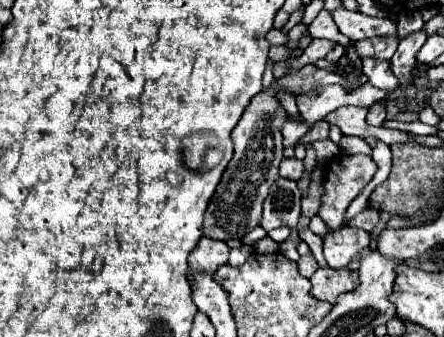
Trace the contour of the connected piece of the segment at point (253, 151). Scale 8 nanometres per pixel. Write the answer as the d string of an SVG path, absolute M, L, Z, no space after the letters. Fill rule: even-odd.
M304 22L296 24L292 30L288 30L288 42L284 44L290 52L290 56L284 60L288 64L286 68L286 76L276 78L266 90L262 90L260 94L256 94L250 104L246 106L240 122L236 124L236 128L232 130L232 138L234 138L234 156L230 160L230 164L226 166L222 180L206 208L204 214L204 236L208 238L216 238L216 240L230 240L230 238L244 238L250 230L254 230L256 226L260 226L260 218L262 218L262 202L268 196L270 186L280 178L278 174L278 166L282 162L282 124L288 120L288 114L284 108L280 108L280 100L276 98L276 92L280 88L284 88L286 92L298 96L298 94L306 94L310 90L316 90L318 86L326 86L326 84L344 84L342 76L336 76L328 70L320 70L314 64L306 64L300 70L294 70L290 66L292 60L296 60L296 56L292 54L294 50L300 50L300 38L308 34L308 26Z

